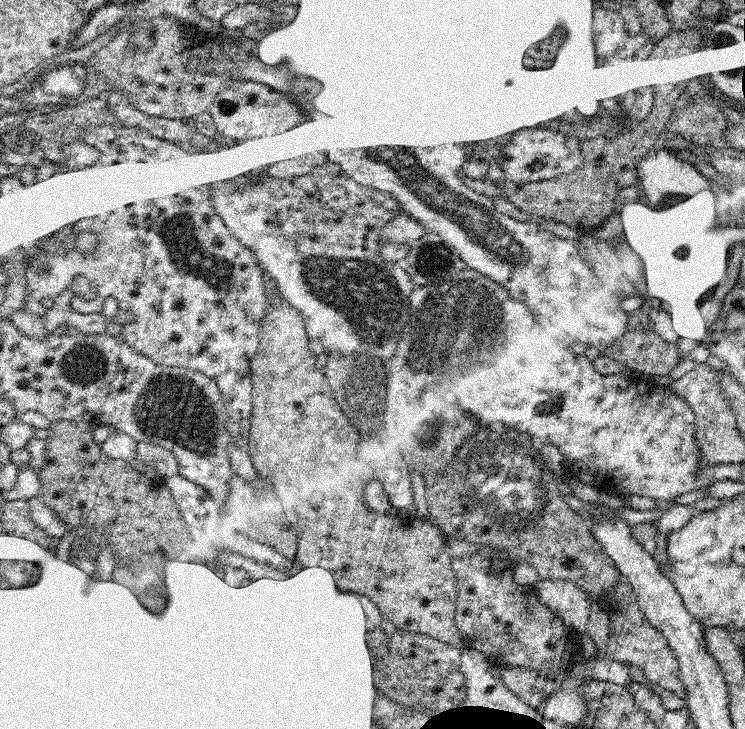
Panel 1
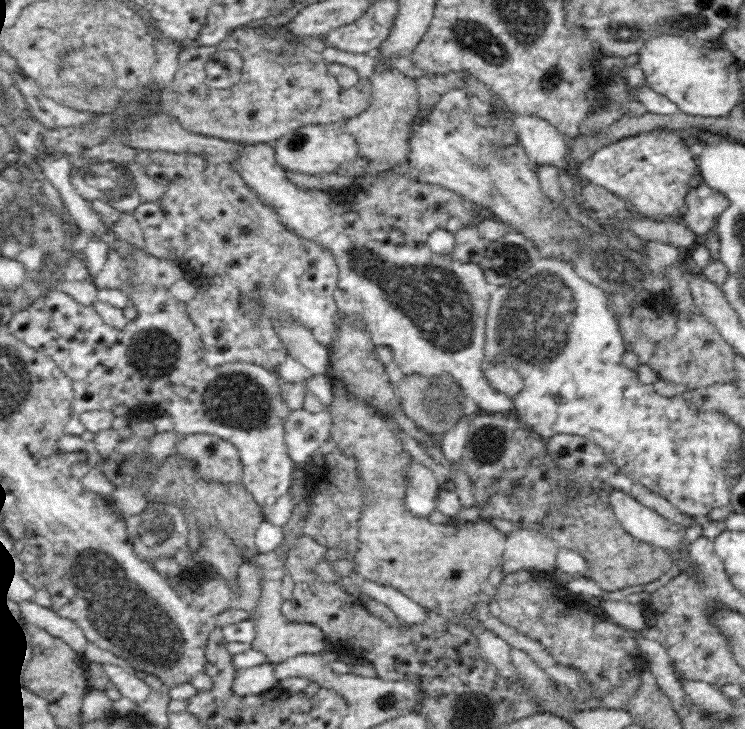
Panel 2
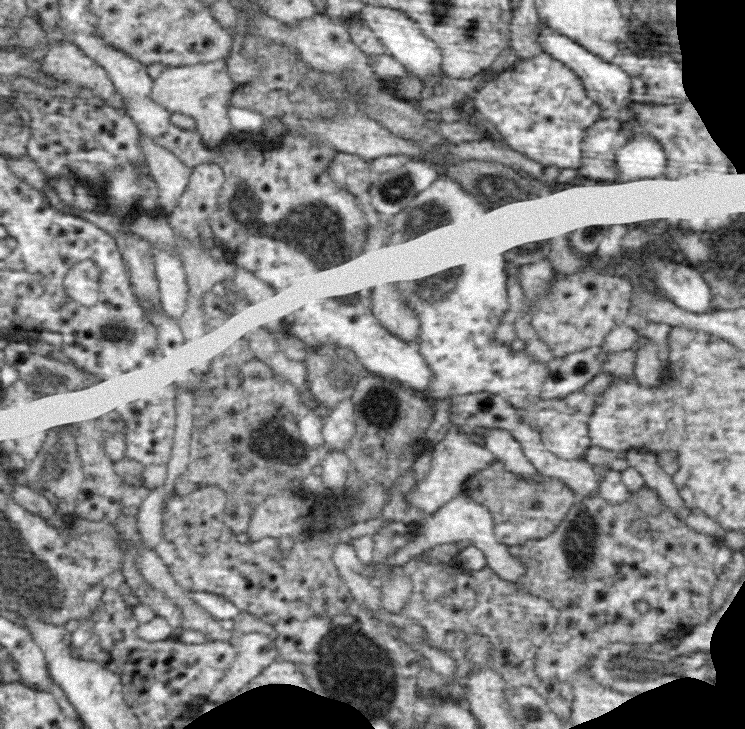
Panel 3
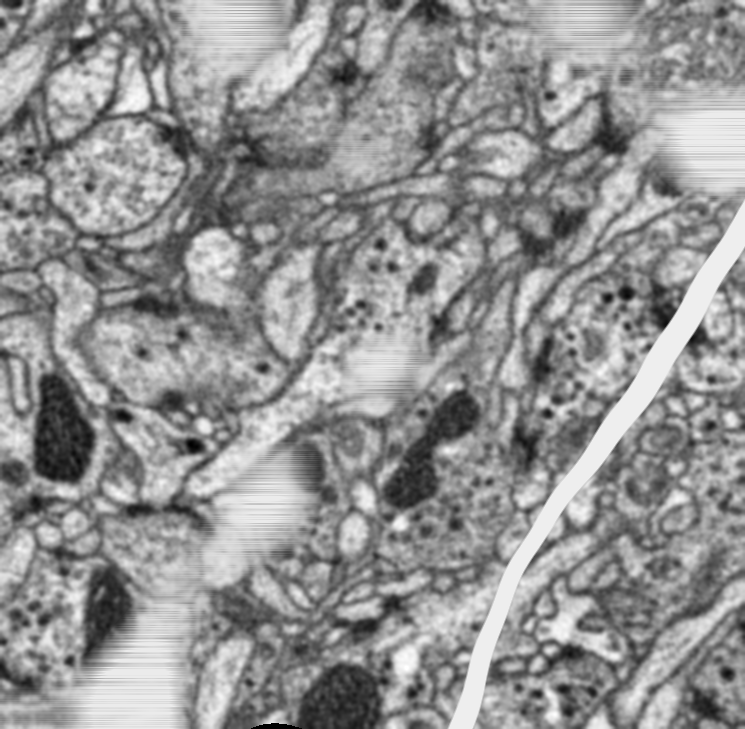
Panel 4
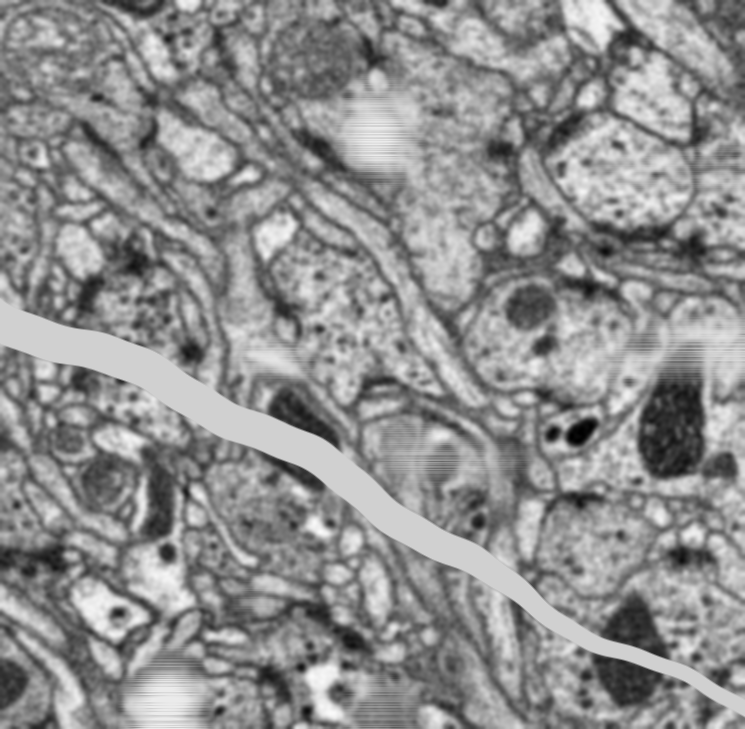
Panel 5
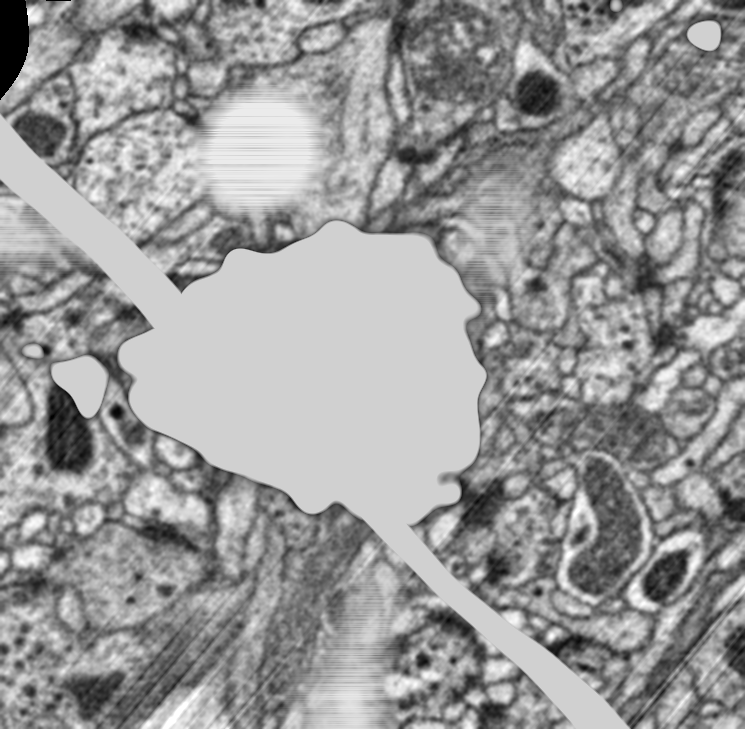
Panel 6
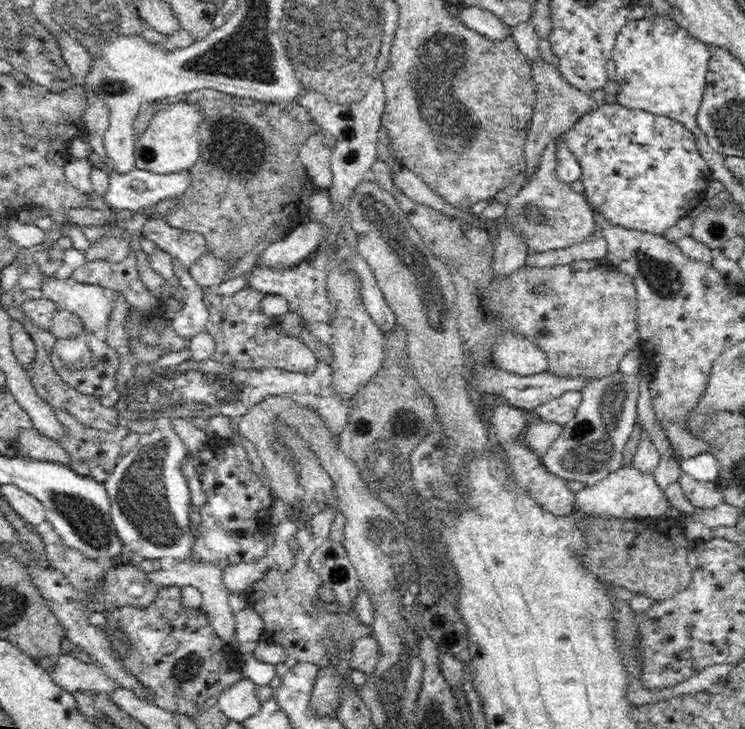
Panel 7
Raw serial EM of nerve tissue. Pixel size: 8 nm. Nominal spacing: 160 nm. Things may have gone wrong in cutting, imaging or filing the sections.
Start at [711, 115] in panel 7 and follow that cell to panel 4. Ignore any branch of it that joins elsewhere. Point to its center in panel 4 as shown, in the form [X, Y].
[15, 148]

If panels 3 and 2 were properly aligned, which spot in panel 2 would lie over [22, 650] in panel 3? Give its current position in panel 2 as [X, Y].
[130, 691]

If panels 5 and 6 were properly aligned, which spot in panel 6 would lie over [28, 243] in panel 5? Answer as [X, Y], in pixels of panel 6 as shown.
[736, 247]

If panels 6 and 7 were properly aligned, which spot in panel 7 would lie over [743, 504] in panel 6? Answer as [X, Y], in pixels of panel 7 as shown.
[25, 462]

